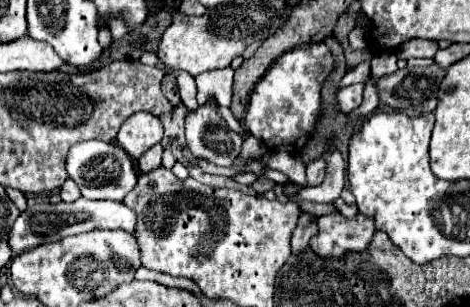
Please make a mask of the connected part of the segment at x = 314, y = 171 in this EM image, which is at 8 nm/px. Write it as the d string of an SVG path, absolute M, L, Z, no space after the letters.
M317 159L317 161L309 163L307 165L309 185L319 185L325 179L325 169L327 169L327 161L325 159Z

